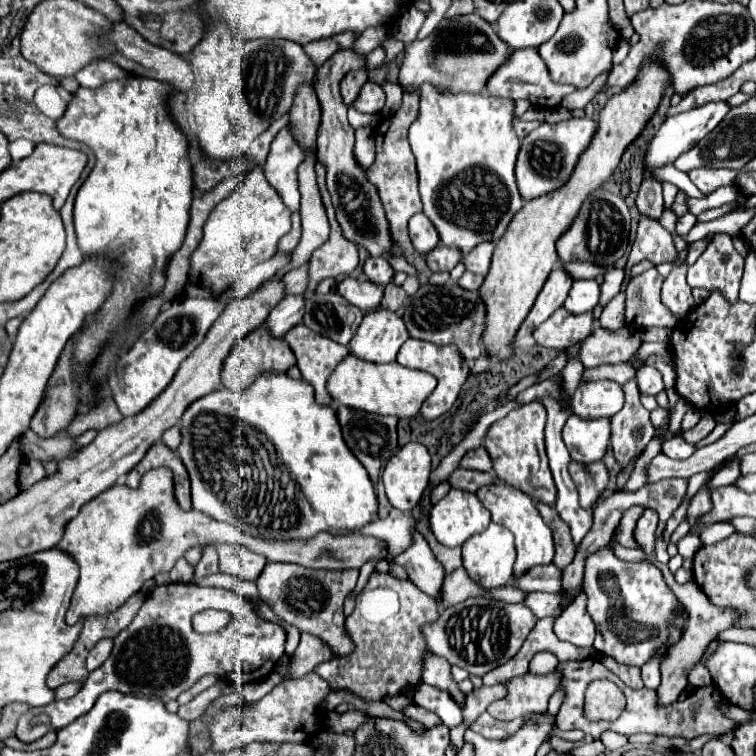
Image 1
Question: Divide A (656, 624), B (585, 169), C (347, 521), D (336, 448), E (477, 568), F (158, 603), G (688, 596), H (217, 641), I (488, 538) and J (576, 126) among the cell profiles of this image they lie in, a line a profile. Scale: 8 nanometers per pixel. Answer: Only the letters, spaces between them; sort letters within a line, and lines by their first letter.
A
B
C D
E I
F H
G
J

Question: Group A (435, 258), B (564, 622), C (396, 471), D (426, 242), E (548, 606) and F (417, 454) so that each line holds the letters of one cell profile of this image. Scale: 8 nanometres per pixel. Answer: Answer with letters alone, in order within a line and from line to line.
A
B
C F
D
E

